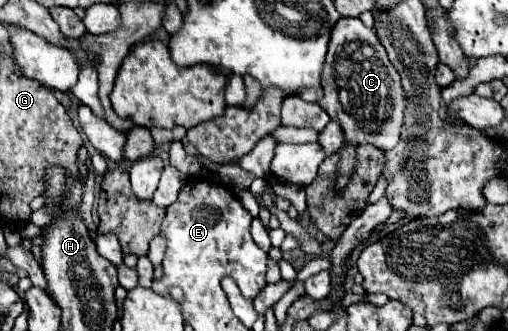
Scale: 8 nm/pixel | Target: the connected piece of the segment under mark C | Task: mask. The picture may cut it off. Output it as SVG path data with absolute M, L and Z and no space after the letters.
M340 18L332 28L322 88L324 98L318 104L342 126L346 144L370 142L380 150L390 150L398 144L406 108L400 74L396 74L396 68L388 60L386 48L380 44L374 30L366 28L360 18Z

